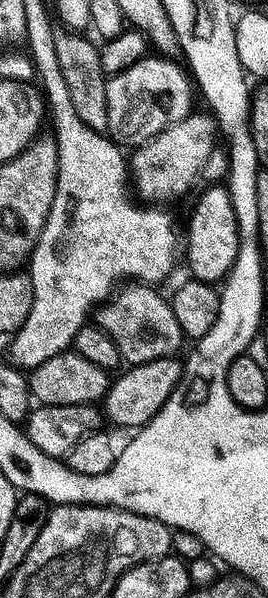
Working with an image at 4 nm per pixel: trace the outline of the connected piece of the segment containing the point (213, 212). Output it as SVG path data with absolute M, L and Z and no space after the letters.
M226 187L210 189L198 201L194 214L190 217L190 242L185 242L184 257L190 260L189 276L212 286L225 282L240 251L236 211Z

